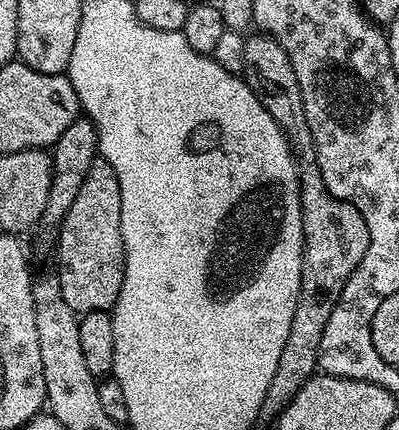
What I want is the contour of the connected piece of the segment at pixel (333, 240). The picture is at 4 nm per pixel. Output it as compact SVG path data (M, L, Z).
M253 34L245 36L240 74L252 93L256 93L260 105L272 113L276 125L280 125L288 141L298 165L302 214L300 293L292 313L292 329L288 329L280 361L276 361L276 369L271 374L262 402L262 407L271 407L277 413L290 404L290 398L319 370L318 350L320 337L324 337L324 325L328 325L328 317L332 317L332 309L336 309L336 301L340 301L340 293L348 277L352 277L356 265L364 261L370 238L368 225L364 225L364 217L360 217L358 210L348 201L333 195L324 185L324 177L318 168L318 155L314 152L312 129L308 129L308 117L304 117L302 90L286 50L271 35Z

